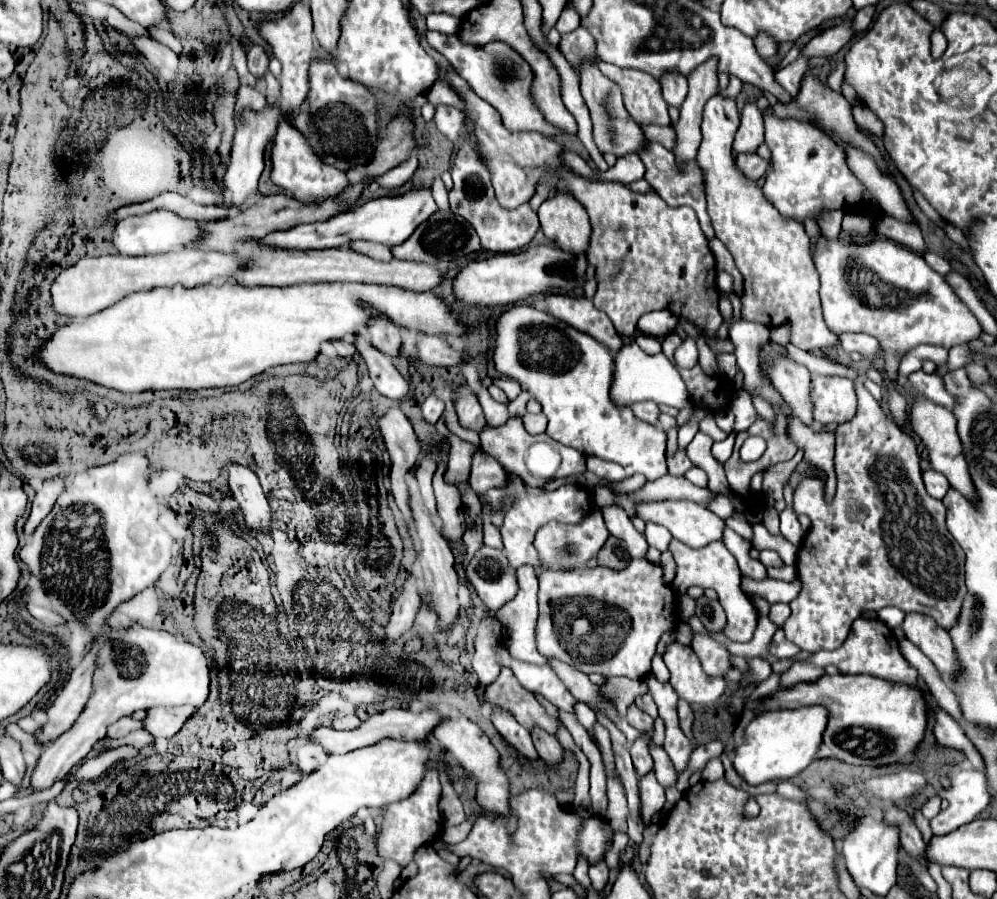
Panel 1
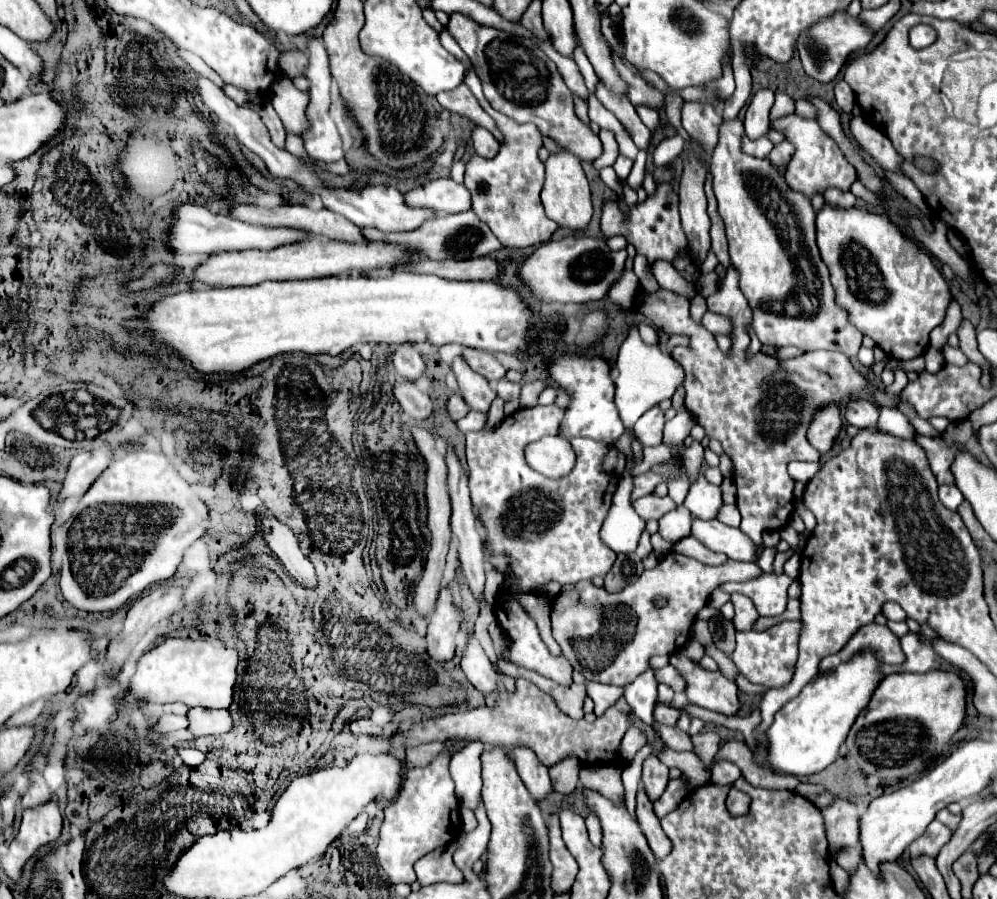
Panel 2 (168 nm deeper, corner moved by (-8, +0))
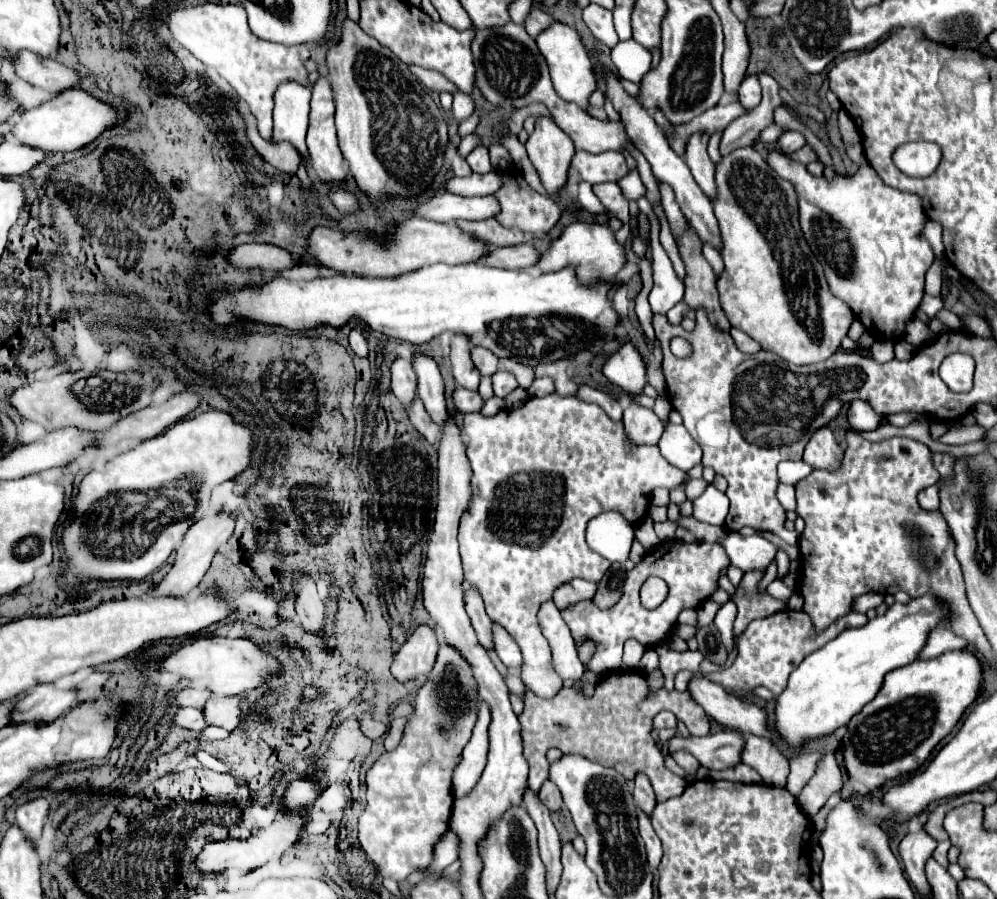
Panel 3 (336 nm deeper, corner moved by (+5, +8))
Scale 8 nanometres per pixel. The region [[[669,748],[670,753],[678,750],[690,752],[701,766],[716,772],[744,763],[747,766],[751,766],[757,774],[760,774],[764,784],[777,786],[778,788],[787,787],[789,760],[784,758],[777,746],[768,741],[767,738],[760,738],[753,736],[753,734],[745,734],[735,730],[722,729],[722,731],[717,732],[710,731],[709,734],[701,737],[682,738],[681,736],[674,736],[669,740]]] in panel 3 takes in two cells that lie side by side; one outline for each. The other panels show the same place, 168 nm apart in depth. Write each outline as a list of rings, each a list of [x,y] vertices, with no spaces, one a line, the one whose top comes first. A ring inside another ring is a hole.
[[[722,729],[717,732],[710,731],[709,734],[701,737],[674,736],[669,740],[669,751],[674,753],[678,750],[686,750],[701,766],[720,772],[743,763],[745,745],[747,743],[743,733]]]
[[[745,734],[745,745],[743,750],[743,763],[751,766],[763,780],[764,784],[787,787],[789,775],[789,760],[784,758],[776,745],[767,738]]]

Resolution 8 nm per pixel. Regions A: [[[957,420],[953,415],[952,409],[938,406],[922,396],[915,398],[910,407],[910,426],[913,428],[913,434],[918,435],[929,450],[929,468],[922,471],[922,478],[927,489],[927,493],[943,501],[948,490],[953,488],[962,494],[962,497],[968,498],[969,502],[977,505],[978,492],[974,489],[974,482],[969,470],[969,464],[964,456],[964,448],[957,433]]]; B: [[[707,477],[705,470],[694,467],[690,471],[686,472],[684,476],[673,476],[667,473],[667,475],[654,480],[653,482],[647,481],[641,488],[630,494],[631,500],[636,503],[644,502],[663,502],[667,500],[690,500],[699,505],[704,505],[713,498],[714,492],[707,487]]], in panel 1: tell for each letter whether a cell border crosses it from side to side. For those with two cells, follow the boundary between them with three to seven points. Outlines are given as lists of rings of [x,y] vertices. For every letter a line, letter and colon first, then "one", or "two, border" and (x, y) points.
A: two, border (929, 467), (931, 466), (938, 471), (947, 480), (950, 487)
B: two, border (683, 477), (694, 485), (706, 487)

